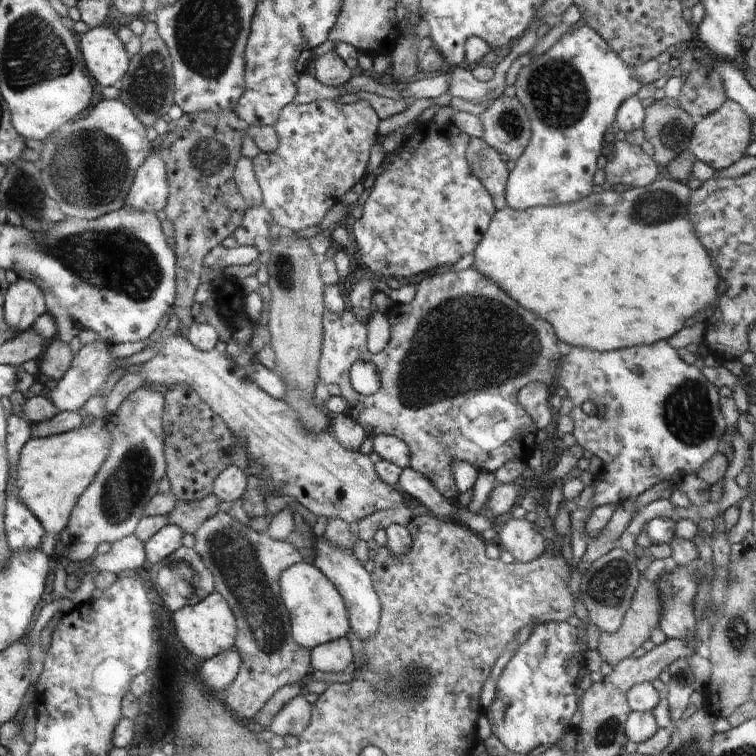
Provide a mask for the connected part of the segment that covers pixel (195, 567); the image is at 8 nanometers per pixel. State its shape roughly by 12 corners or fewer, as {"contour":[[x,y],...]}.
{"contour":[[195,548],[152,565],[153,586],[173,613],[217,591]]}

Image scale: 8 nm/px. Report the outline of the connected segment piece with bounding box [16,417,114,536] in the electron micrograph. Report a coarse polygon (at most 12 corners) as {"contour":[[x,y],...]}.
{"contour":[[106,419],[22,448],[16,490],[50,535],[108,462]]}

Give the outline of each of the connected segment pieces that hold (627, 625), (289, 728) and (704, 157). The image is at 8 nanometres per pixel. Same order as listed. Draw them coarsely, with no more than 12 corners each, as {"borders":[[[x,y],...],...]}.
{"borders":[[[644,548],[630,610],[612,634],[600,633],[597,648],[616,666],[660,626],[658,584],[641,574],[656,558]],[[296,695],[266,726],[280,736],[300,738],[312,705]],[[726,102],[698,119],[697,160],[722,170],[744,156],[750,115]]]}

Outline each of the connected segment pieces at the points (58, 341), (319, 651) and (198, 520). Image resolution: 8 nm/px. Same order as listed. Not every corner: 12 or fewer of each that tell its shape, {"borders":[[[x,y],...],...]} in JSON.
{"borders":[[[59,336],[40,358],[43,378],[62,380],[75,354]],[[347,637],[315,646],[312,671],[338,674],[350,670]],[[216,494],[196,501],[178,499],[168,514],[172,525],[195,535],[220,513]]]}

